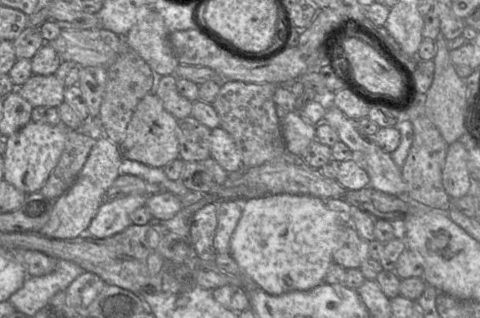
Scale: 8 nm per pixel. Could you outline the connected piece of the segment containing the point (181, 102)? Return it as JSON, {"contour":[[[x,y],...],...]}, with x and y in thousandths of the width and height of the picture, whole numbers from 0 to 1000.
{"contour":[[[365,233],[329,242],[321,296],[333,311],[344,346],[375,377],[398,365],[402,321],[373,296],[369,248]]]}

